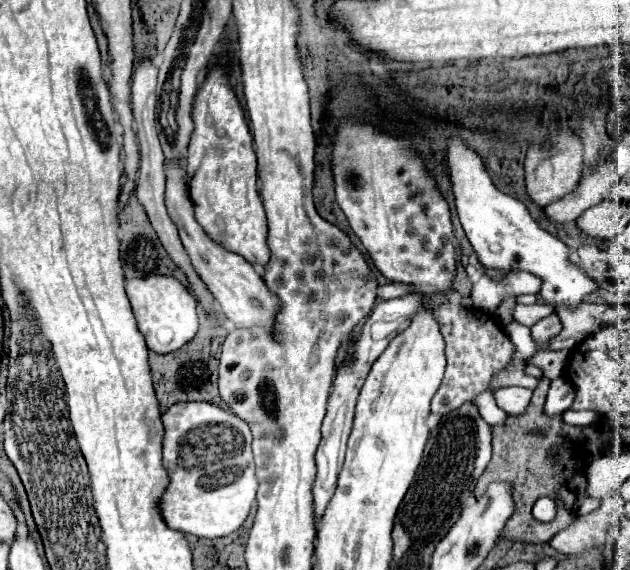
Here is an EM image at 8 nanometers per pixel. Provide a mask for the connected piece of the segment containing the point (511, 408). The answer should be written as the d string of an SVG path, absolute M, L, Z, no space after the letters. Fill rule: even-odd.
M508 386L508 388L498 388L494 392L496 404L506 412L506 414L524 414L524 408L530 404L532 390L520 388L520 386Z

